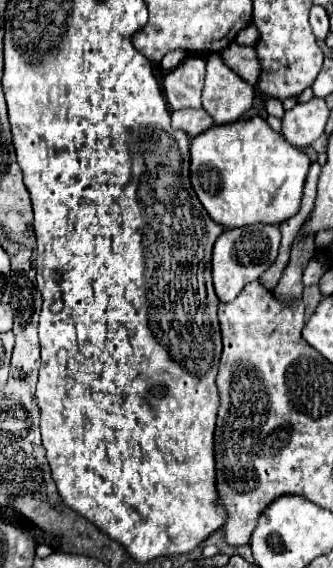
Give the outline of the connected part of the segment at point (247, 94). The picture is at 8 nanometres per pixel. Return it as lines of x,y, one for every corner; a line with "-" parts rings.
207,54
203,108
215,124
235,122
253,104
255,88
239,78
219,54

